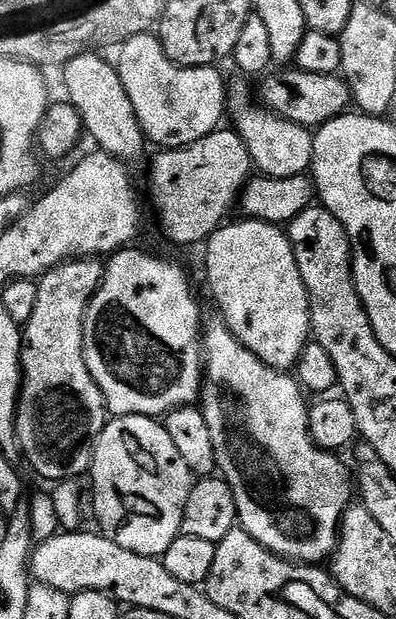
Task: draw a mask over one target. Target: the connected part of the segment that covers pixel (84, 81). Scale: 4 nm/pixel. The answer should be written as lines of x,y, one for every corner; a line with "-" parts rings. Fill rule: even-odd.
98,52
81,54
61,69
63,85
67,88
65,97
81,115
86,136
92,137
102,152
121,162
132,163
142,155
145,146
141,123
137,123
129,95
125,95
118,68
101,56

